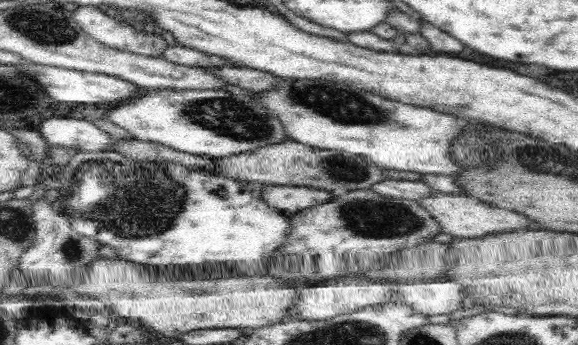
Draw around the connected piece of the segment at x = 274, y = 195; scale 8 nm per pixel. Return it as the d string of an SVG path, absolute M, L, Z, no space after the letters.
M264 185L261 191L266 205L276 208L288 217L309 207L322 205L333 196L334 193L328 193L326 190L308 187Z

